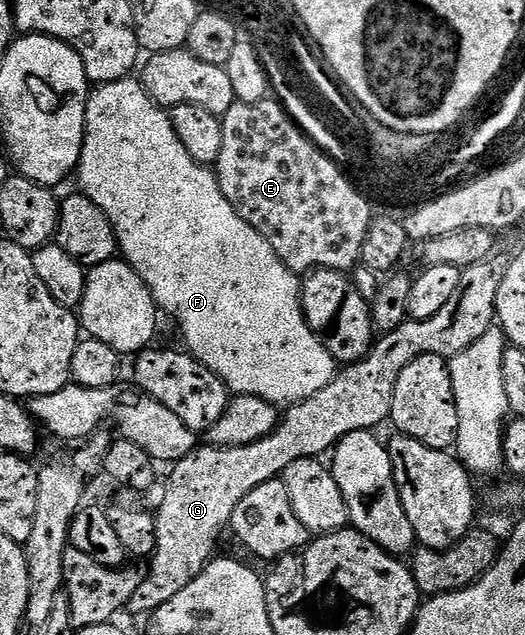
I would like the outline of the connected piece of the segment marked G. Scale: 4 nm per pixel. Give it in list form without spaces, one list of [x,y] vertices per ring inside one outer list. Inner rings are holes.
[[[485,261],[483,263],[476,263],[472,267],[463,268],[462,274],[460,276],[460,291],[454,296],[450,297],[450,301],[446,301],[446,305],[442,307],[442,313],[438,313],[434,317],[429,319],[413,319],[409,318],[407,321],[400,324],[399,327],[396,327],[394,330],[387,333],[381,334],[379,336],[378,342],[373,346],[372,350],[368,352],[368,356],[365,359],[360,360],[359,363],[349,363],[343,369],[337,370],[335,379],[330,381],[330,385],[326,385],[326,389],[322,389],[318,393],[314,393],[314,397],[309,399],[303,399],[300,403],[293,403],[287,408],[288,411],[283,412],[282,418],[279,420],[279,423],[276,426],[276,429],[271,432],[271,434],[266,437],[262,437],[258,441],[254,441],[250,445],[242,445],[241,447],[217,447],[215,445],[204,445],[197,446],[196,450],[191,451],[186,457],[177,459],[174,466],[171,468],[172,476],[168,479],[168,488],[164,491],[164,500],[160,503],[160,508],[155,508],[154,514],[156,517],[156,536],[158,537],[158,545],[156,546],[156,551],[150,557],[150,562],[147,564],[148,567],[148,576],[141,578],[137,585],[137,588],[134,591],[134,595],[130,597],[128,602],[127,610],[129,612],[133,611],[136,615],[144,615],[143,617],[151,616],[152,612],[156,611],[162,605],[166,605],[166,601],[174,601],[174,596],[177,593],[182,593],[182,589],[186,589],[186,585],[190,585],[190,581],[194,581],[194,577],[198,577],[198,573],[202,573],[202,569],[206,569],[206,565],[211,563],[214,558],[214,552],[212,550],[216,547],[216,542],[220,539],[220,534],[223,531],[226,531],[226,528],[231,524],[232,514],[234,509],[238,509],[238,505],[242,501],[242,497],[246,497],[246,493],[250,493],[254,489],[258,489],[258,485],[262,485],[266,481],[271,479],[278,479],[283,476],[284,470],[287,469],[290,465],[294,465],[294,461],[299,459],[315,459],[317,457],[323,456],[323,451],[325,453],[331,452],[335,448],[336,444],[340,440],[345,439],[350,433],[355,431],[372,431],[376,429],[376,426],[379,425],[383,419],[387,420],[392,414],[392,402],[394,401],[394,385],[398,385],[398,377],[402,373],[402,369],[406,369],[406,365],[410,365],[410,361],[414,361],[420,355],[443,355],[445,357],[451,357],[462,353],[466,349],[470,349],[470,345],[474,345],[476,341],[487,331],[490,330],[492,326],[497,322],[496,317],[496,302],[498,301],[498,289],[502,285],[502,277],[504,276],[503,270],[491,267],[491,262]]]

